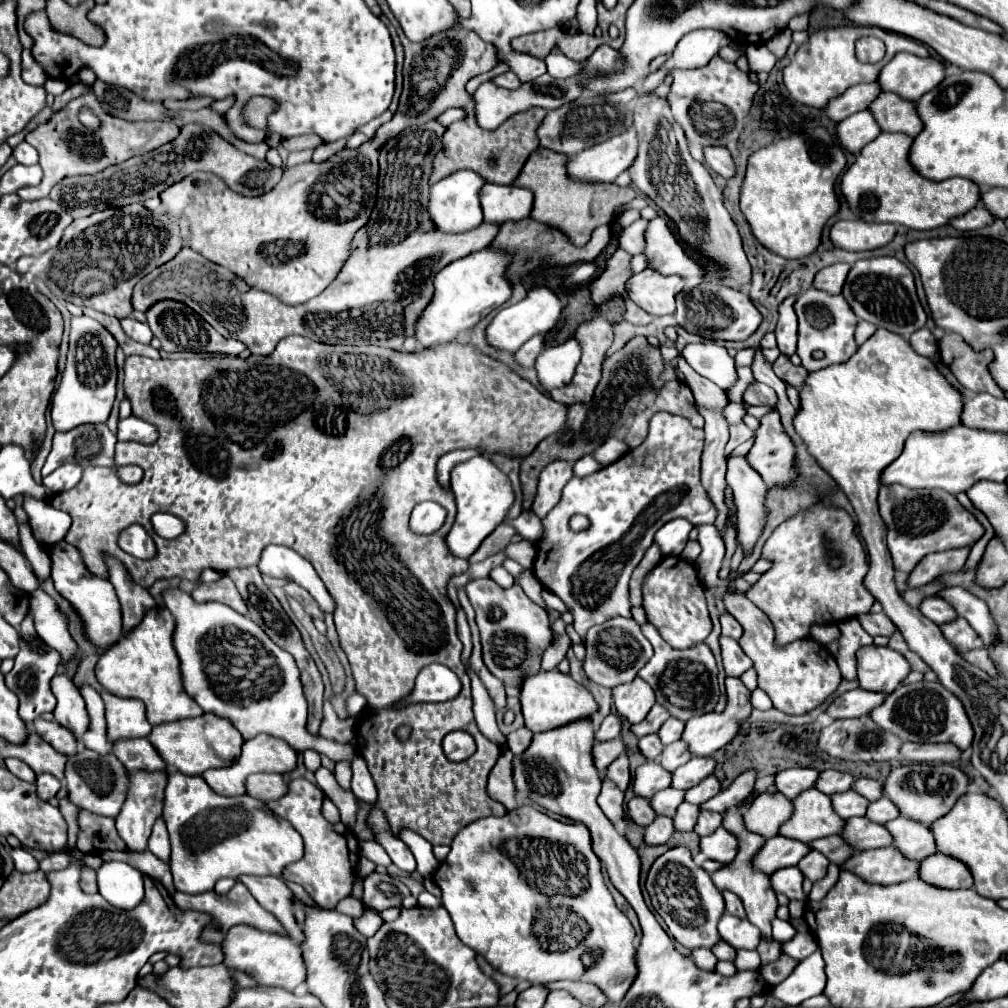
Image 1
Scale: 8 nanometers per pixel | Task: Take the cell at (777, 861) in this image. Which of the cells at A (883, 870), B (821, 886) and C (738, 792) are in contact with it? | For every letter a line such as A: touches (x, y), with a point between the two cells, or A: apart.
A: apart
B: apart
C: apart

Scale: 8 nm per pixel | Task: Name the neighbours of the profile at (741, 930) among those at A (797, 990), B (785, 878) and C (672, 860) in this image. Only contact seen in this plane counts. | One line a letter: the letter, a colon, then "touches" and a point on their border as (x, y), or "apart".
A: apart
B: apart
C: touches (717, 925)

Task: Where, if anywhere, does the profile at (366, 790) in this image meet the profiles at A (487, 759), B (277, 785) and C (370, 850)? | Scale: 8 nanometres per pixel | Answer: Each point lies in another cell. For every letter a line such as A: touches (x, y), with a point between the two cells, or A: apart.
A: touches (372, 779)
B: apart
C: apart

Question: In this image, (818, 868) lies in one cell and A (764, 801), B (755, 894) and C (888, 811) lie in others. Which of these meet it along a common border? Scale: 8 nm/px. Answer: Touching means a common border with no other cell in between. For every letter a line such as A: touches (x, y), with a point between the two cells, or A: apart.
A: apart
B: apart
C: apart

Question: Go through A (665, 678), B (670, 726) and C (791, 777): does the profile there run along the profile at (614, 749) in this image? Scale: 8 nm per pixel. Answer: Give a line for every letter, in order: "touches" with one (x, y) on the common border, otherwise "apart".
A: apart
B: apart
C: apart

